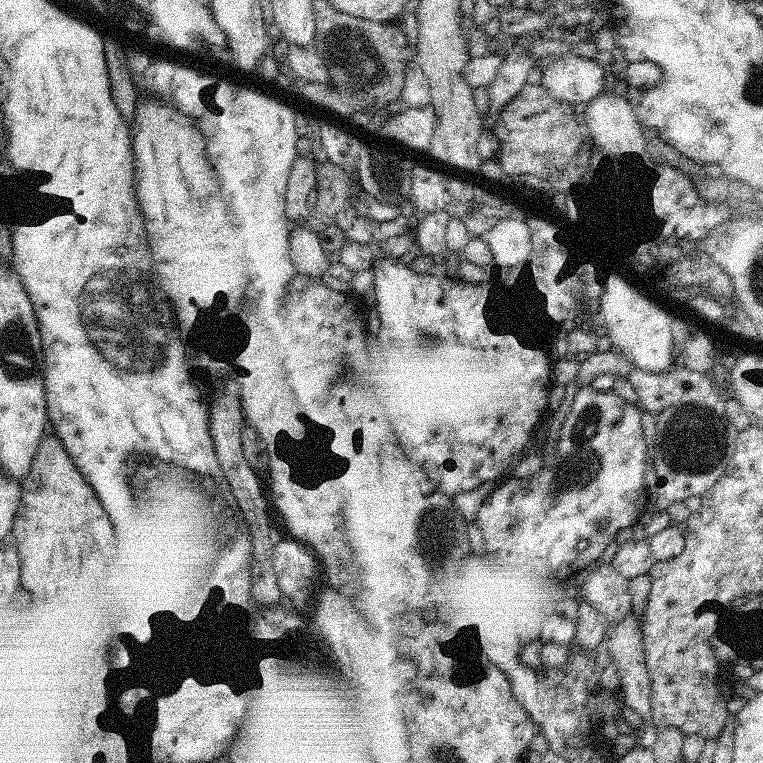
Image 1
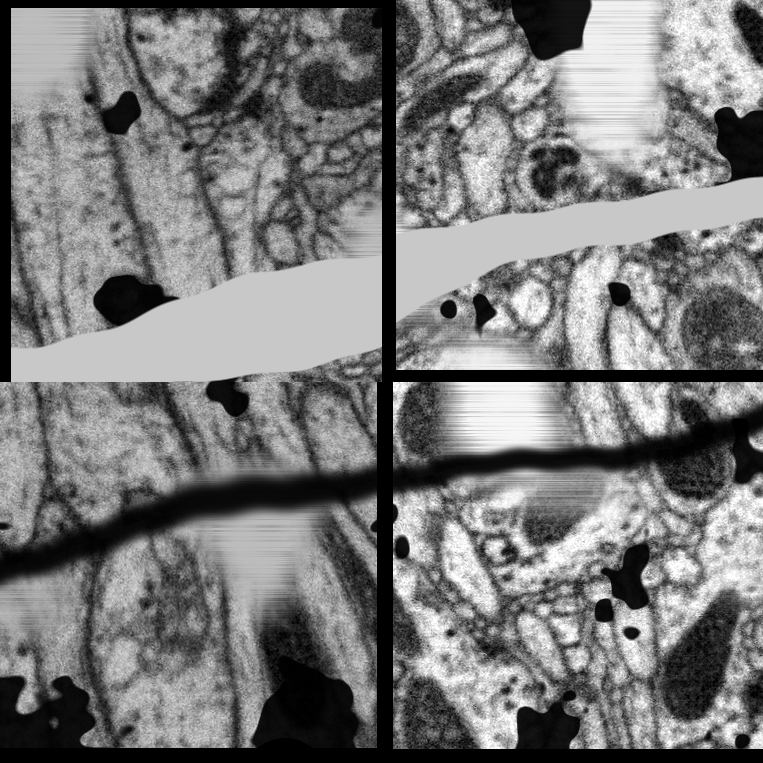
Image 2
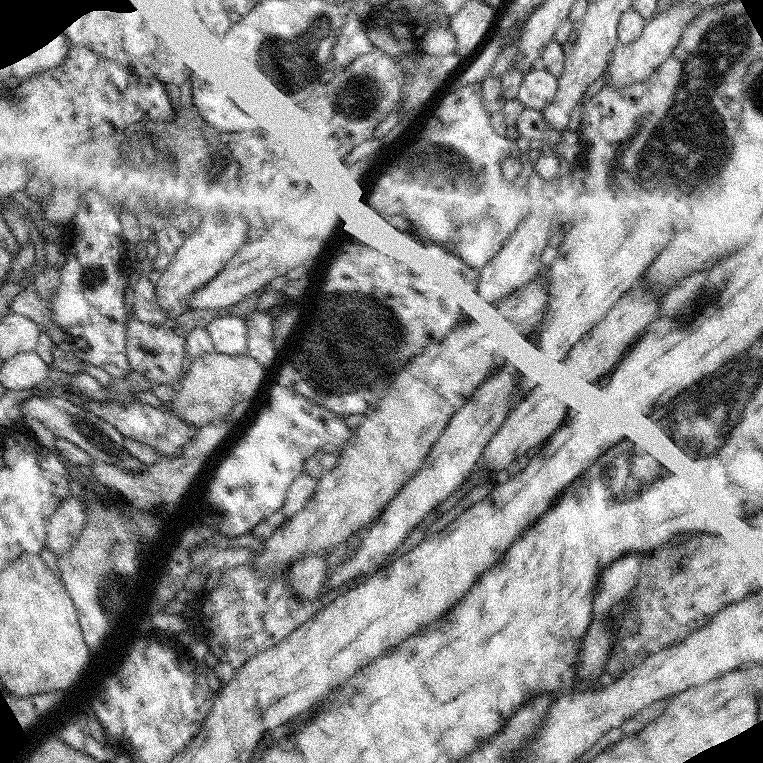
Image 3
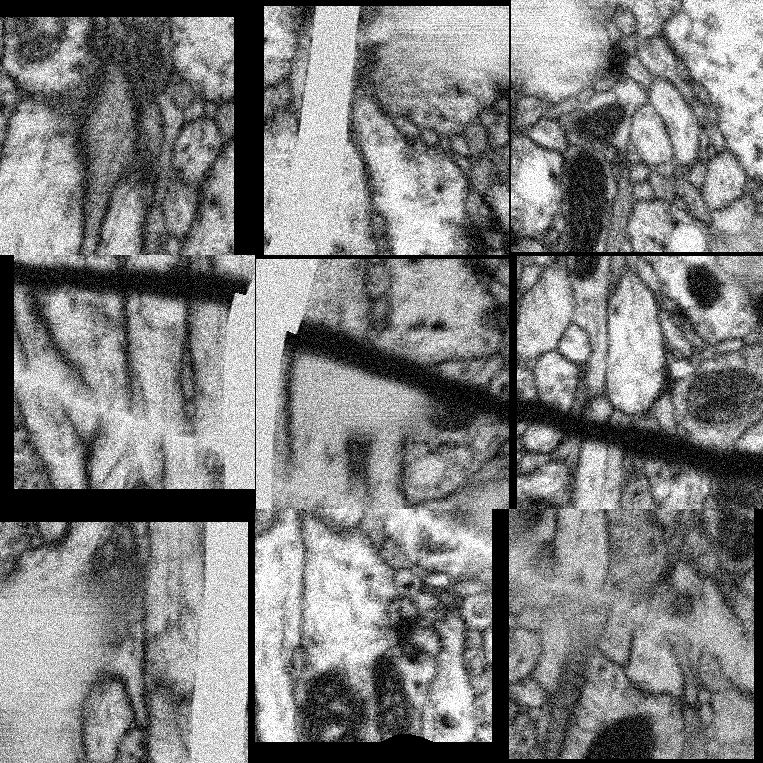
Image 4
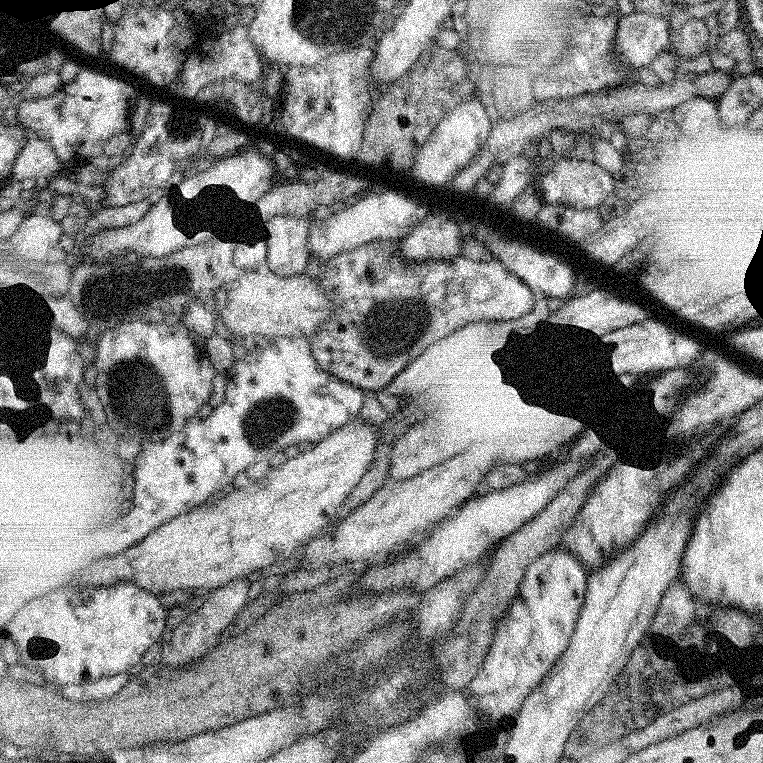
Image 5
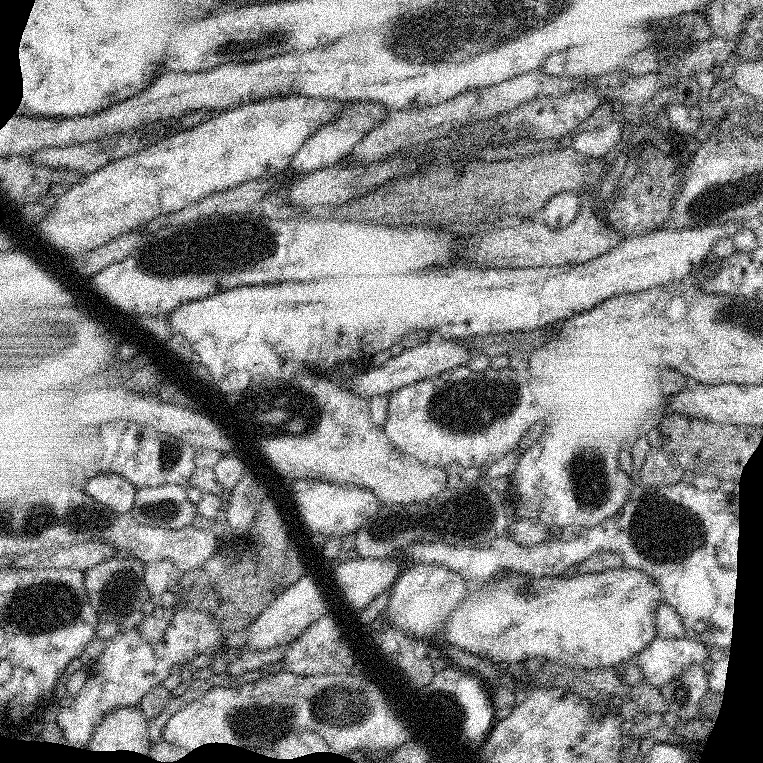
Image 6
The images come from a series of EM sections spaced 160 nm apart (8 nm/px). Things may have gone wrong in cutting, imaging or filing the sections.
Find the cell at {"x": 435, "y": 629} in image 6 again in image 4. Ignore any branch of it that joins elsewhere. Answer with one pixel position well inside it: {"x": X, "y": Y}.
{"x": 574, "y": 344}

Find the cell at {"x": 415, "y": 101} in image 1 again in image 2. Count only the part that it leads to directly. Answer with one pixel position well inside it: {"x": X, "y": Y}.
{"x": 450, "y": 18}

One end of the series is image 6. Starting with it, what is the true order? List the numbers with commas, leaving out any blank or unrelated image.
6, 5, 4, 3, 2, 1

